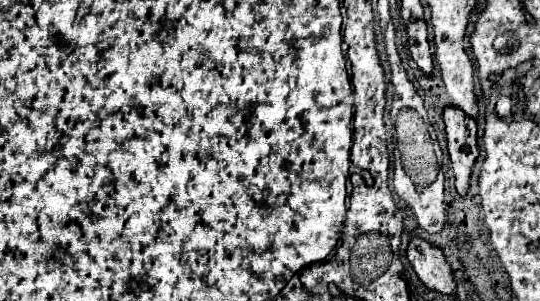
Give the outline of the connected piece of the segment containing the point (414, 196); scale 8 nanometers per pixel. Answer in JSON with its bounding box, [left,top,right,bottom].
[393,161,446,235]

